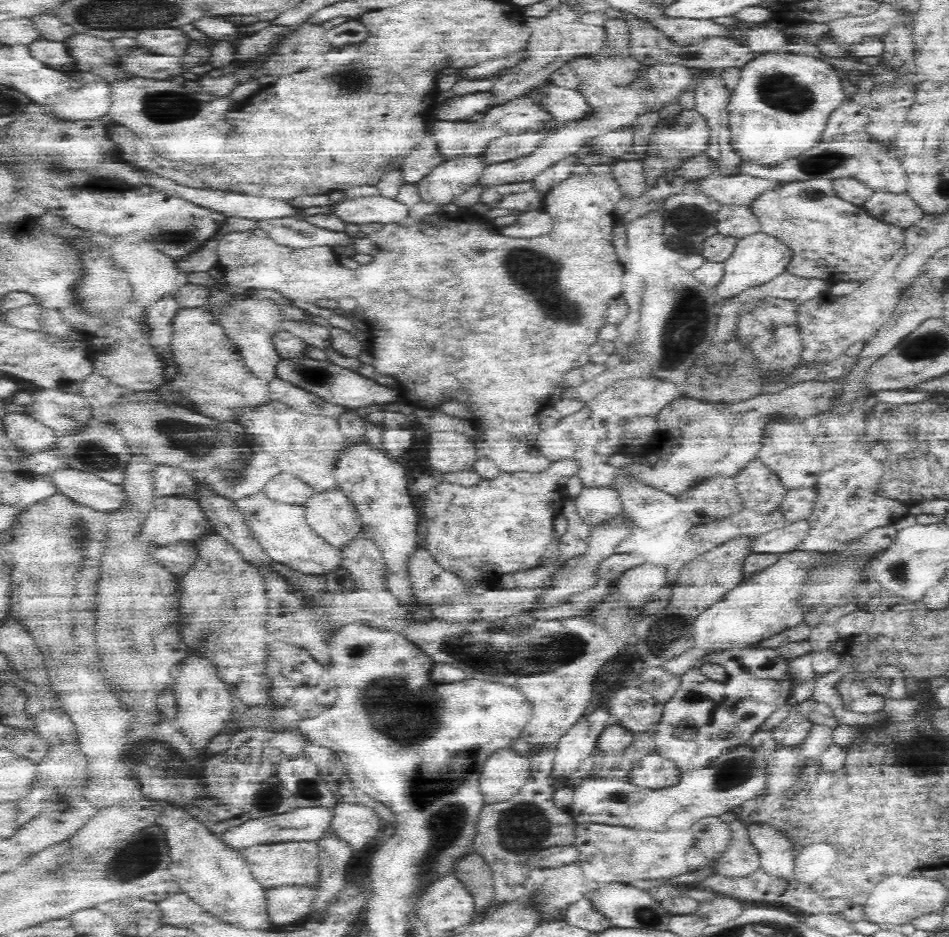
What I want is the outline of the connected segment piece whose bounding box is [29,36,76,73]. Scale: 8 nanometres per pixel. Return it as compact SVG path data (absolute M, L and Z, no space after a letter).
M40 38L29 44L36 59L40 59L55 70L69 73L76 70L76 59L69 53L64 41L51 41Z

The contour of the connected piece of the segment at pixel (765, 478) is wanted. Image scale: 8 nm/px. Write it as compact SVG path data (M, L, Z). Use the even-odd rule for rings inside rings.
M758 458L750 466L743 468L740 474L733 476L733 479L745 508L756 515L769 515L780 511L779 508L789 491L782 485L776 473Z

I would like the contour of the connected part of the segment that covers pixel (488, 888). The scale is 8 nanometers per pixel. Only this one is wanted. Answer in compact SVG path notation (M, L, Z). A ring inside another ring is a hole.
M476 850L456 858L451 873L460 880L463 888L473 897L476 912L493 898L492 865Z

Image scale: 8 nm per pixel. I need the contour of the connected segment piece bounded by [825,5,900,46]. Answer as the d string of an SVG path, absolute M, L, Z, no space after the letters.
M886 5L880 15L866 16L848 15L827 22L825 26L830 33L846 45L860 44L865 36L880 37L892 24L899 21L898 13L893 7Z

